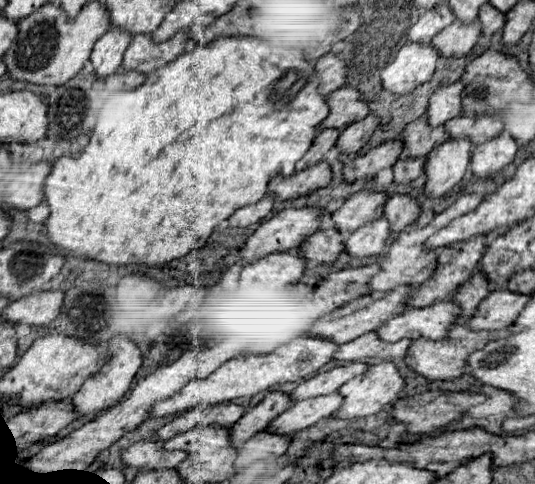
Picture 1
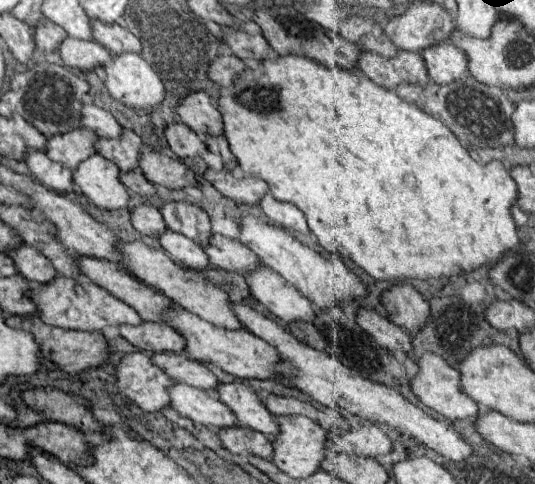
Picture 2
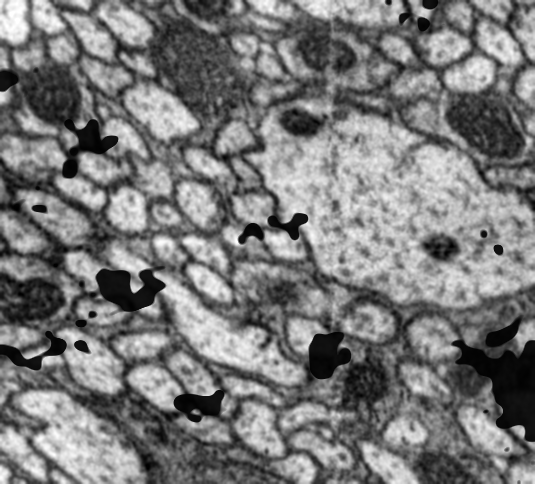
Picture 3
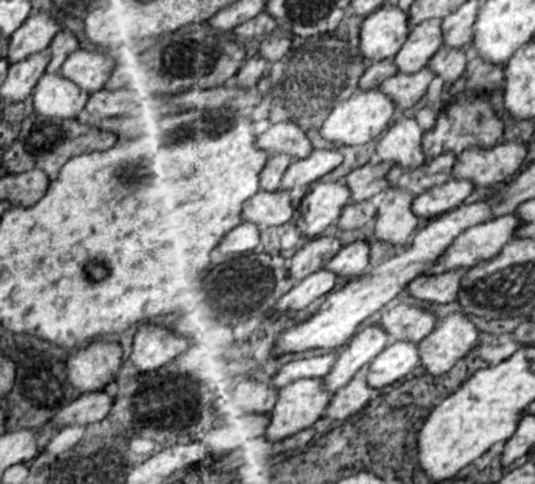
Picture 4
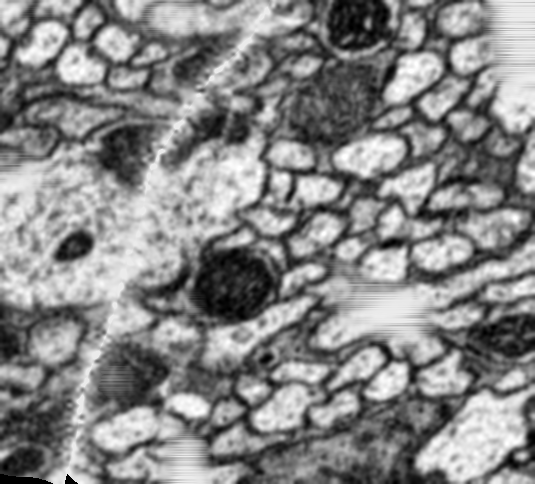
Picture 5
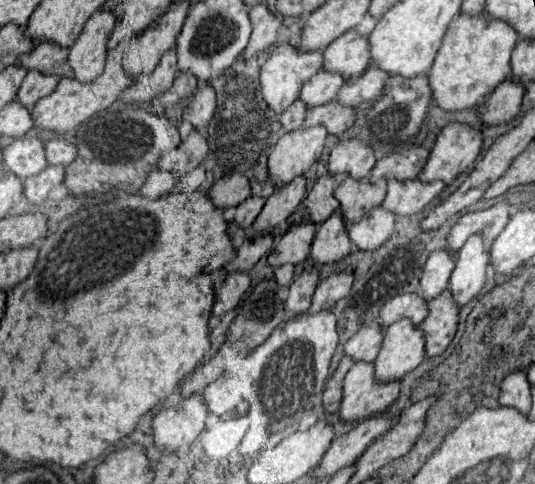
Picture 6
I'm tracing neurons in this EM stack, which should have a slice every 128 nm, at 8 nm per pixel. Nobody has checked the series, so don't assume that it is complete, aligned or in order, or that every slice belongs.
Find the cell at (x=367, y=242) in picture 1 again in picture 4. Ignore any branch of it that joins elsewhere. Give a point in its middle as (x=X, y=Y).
(x=320, y=284)

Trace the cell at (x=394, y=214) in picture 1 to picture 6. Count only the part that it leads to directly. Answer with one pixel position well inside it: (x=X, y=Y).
(x=334, y=287)

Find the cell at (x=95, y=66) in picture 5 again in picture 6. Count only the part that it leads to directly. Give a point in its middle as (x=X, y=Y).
(x=4, y=189)

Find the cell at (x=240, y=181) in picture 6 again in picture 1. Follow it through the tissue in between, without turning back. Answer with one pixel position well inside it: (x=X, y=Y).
(x=348, y=107)

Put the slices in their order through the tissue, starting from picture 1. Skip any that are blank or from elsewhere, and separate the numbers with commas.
1, 2, 3, 4, 5, 6

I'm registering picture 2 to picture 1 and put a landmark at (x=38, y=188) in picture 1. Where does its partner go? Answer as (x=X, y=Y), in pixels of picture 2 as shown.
(x=509, y=181)

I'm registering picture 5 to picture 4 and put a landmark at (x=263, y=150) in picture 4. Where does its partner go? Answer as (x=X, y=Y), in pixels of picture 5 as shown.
(x=286, y=153)

